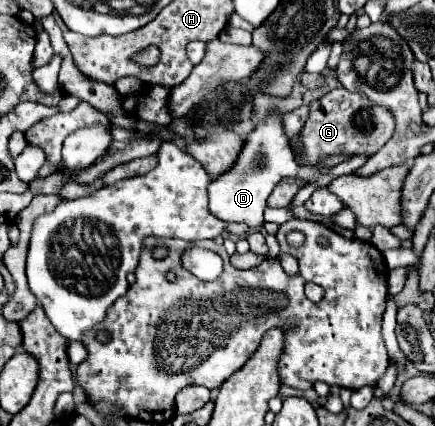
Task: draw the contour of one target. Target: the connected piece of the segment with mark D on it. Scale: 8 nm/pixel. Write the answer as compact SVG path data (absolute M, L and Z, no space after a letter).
M268 112L264 120L260 120L244 138L244 146L234 166L208 184L208 210L222 222L242 222L250 228L260 228L264 224L262 214L268 196L272 194L274 186L288 176L300 176L300 166L294 160L294 152L290 150L282 116Z

